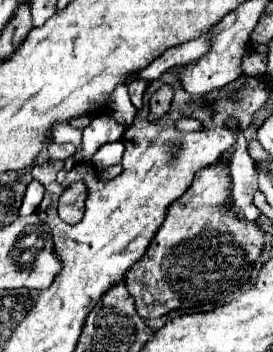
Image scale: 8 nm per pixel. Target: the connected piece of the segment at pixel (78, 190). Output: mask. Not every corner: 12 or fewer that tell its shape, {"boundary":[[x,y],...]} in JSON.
{"boundary":[[73,182],[59,200],[65,222],[81,222],[87,186]]}

